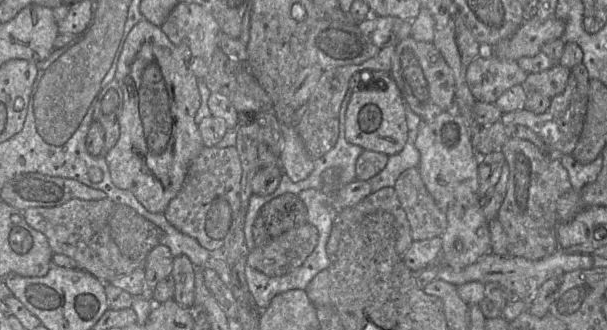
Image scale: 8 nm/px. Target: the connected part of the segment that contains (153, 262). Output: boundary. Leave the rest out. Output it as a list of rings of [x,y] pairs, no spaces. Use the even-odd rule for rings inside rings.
[[[158,245],[148,254],[144,262],[145,280],[140,296],[152,301],[157,283],[171,274],[174,257],[165,245]]]

